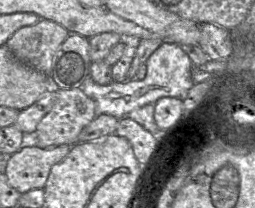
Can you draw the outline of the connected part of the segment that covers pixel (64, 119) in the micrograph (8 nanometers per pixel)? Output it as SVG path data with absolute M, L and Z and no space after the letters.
M74 88L74 89L58 89L56 90L56 99L55 102L51 108L51 110L40 120L40 122L37 125L37 128L34 132L34 134L25 134L25 135L31 135L31 137L28 139L28 142L26 144L36 144L36 146L39 147L56 147L59 145L75 145L76 143L83 143L78 142L78 136L82 129L87 126L94 118L95 115L95 102L91 98L89 98L80 88Z

